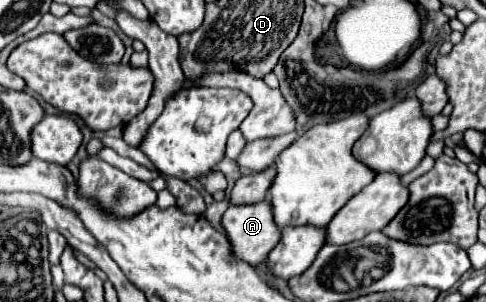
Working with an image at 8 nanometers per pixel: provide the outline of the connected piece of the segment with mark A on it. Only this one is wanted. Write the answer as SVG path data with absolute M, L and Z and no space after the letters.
M264 199L262 203L252 203L252 205L230 205L222 217L222 225L228 231L234 257L238 257L250 265L258 265L258 263L266 261L268 253L280 241L280 229L274 223L274 215L272 215L272 207L270 207L268 199Z

